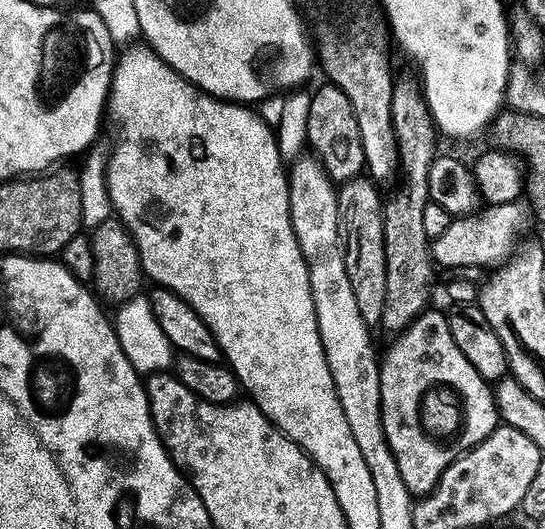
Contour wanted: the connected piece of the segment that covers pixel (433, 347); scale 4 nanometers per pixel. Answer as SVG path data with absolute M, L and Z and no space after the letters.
M425 311L410 328L405 329L403 333L399 334L395 338L396 341L392 346L388 349L388 354L383 354L381 363L380 363L380 382L382 383L382 423L384 424L384 434L386 435L386 439L390 443L390 451L394 451L394 459L398 463L398 471L402 471L402 479L406 482L406 487L408 490L412 492L413 498L419 499L422 497L427 497L428 494L432 493L440 482L440 477L447 471L448 468L452 466L454 460L454 453L451 453L448 449L443 449L443 444L440 443L430 443L430 438L427 433L424 432L421 423L420 423L420 403L422 400L421 394L418 392L412 393L415 389L420 389L419 391L427 391L430 389L435 389L437 387L451 387L456 390L457 393L460 394L461 402L466 403L466 409L469 414L476 413L476 429L472 429L467 433L467 431L461 432L458 437L458 441L461 441L464 444L464 447L480 445L484 442L485 437L488 436L489 432L498 425L498 413L496 408L496 395L495 392L489 391L490 385L489 382L486 382L482 379L482 375L478 375L478 371L474 371L474 367L470 367L470 359L466 359L466 355L462 355L462 351L458 351L458 347L454 343L454 335L450 335L450 327L448 326L447 316L442 312L440 313L432 313L433 311Z

